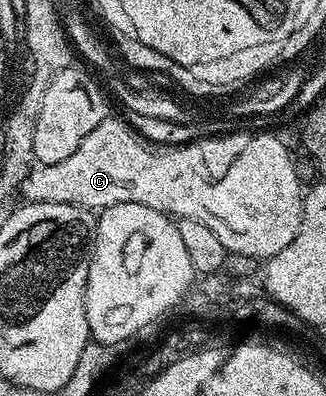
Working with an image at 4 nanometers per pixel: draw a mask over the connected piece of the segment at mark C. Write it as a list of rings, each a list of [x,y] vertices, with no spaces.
[[[115,115],[108,116],[106,121],[93,127],[85,139],[81,139],[81,147],[69,155],[69,159],[61,159],[61,163],[49,163],[48,165],[36,164],[31,170],[31,174],[25,179],[21,188],[21,197],[24,202],[30,203],[69,203],[82,209],[92,211],[102,211],[113,207],[117,203],[141,203],[141,207],[153,207],[153,211],[166,213],[172,219],[184,217],[185,219],[197,219],[197,223],[205,223],[205,227],[210,227],[221,243],[225,243],[228,253],[245,255],[256,259],[266,259],[277,255],[284,247],[289,247],[293,243],[293,235],[297,235],[297,227],[301,227],[303,218],[303,194],[304,186],[299,186],[299,173],[295,170],[295,165],[291,162],[291,153],[274,137],[271,131],[234,131],[223,136],[203,137],[199,140],[189,139],[184,145],[166,145],[163,141],[154,141],[151,137],[146,137],[143,133],[138,133],[127,121],[118,121]]]

